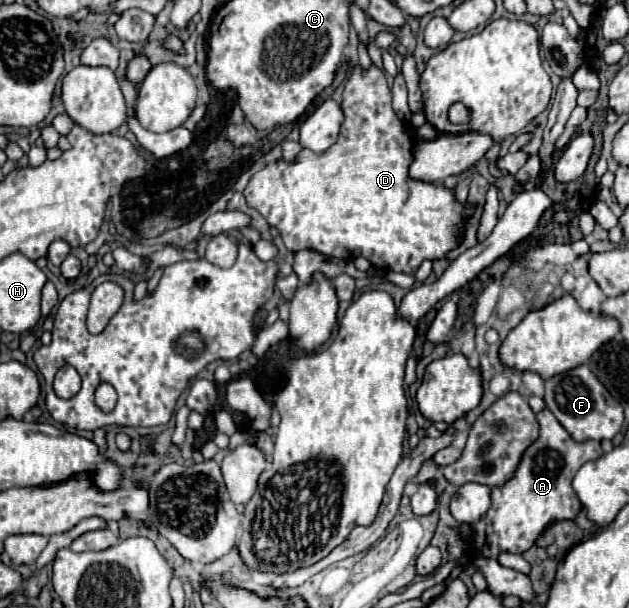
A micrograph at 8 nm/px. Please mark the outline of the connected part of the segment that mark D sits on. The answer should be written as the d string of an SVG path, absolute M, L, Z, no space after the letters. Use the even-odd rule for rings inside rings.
M360 65L352 67L344 85L340 107L344 123L340 125L336 143L324 153L302 149L294 163L284 163L282 159L268 163L250 179L244 191L248 205L260 211L260 215L282 233L286 249L294 253L302 249L316 249L338 259L356 259L362 255L376 269L414 273L424 259L436 261L456 249L460 235L466 229L466 221L474 215L476 205L456 201L454 191L444 185L410 179L408 167L414 159L416 141L412 131L392 109L392 93L386 85L384 71L376 65L370 65L368 71Z

